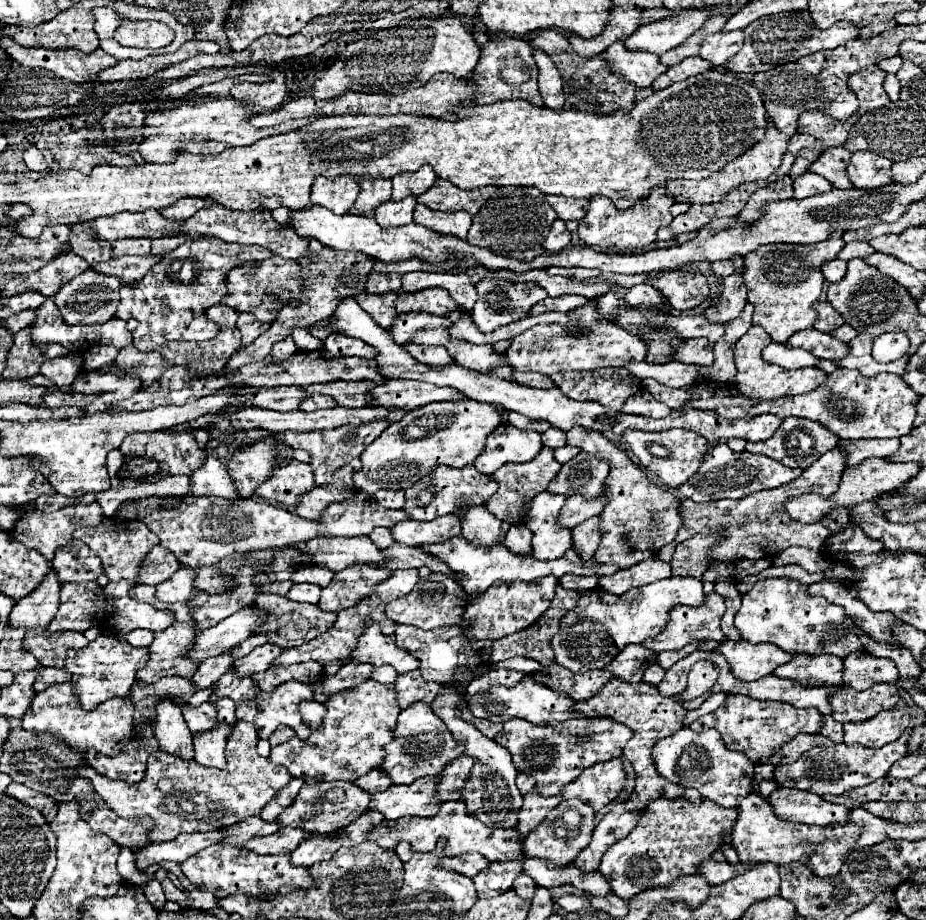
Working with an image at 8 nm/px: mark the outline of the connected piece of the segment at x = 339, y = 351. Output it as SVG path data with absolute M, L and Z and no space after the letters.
M332 334L330 338L326 338L324 348L334 356L360 356L366 360L376 356L376 352L372 350L370 344L366 344L358 338L342 336L342 334Z

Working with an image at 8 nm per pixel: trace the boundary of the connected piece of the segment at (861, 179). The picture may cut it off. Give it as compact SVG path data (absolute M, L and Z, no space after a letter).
M854 152L848 164L848 176L856 188L880 188L892 182L892 162L874 152Z

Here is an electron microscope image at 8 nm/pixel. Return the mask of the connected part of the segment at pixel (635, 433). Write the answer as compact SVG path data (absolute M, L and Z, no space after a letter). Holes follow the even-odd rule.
M672 428L666 432L642 432L642 430L626 430L624 432L624 440L630 444L634 456L638 458L642 470L654 478L658 478L658 482L662 482L668 488L678 488L682 482L688 480L690 474L698 472L698 468L702 466L702 458L706 456L706 452L710 450L708 440L704 440L700 434L690 432L690 430L682 430L682 428ZM650 444L660 444L664 446L670 456L668 458L660 458L660 456L652 456L648 452Z

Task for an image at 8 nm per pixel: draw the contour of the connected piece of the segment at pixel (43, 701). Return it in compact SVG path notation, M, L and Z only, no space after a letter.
M72 682L52 686L54 694L48 690L38 692L36 698L32 700L32 710L22 718L22 728L24 730L34 730L36 734L50 734L52 738L66 742L66 746L74 750L98 750L106 756L118 754L122 750L122 742L128 742L132 738L132 728L134 728L134 706L126 702L126 698L110 698L102 702L102 706L96 706L94 710L82 710L78 696L74 694Z

